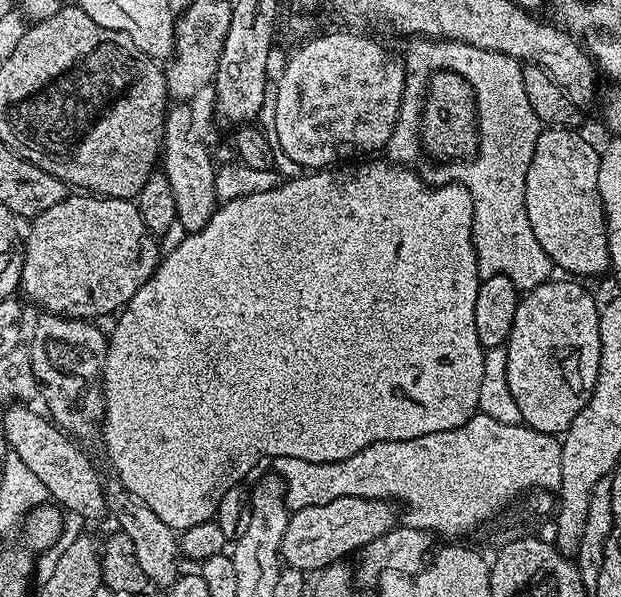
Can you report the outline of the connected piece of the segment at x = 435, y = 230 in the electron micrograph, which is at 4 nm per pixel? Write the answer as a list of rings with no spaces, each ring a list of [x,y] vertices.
[[[381,158],[309,170],[297,174],[301,176],[294,180],[286,179],[273,190],[224,201],[201,232],[186,234],[175,250],[160,257],[153,277],[116,317],[113,336],[111,332],[108,337],[105,369],[101,372],[101,387],[105,390],[103,428],[109,431],[105,436],[105,452],[117,467],[116,479],[121,485],[151,506],[174,530],[214,519],[223,494],[242,483],[264,456],[303,458],[303,462],[320,464],[339,462],[369,444],[455,430],[478,415],[486,349],[481,347],[475,331],[475,294],[482,277],[477,271],[477,251],[473,245],[471,194],[460,182],[432,188],[421,181],[419,173],[409,169],[412,167],[377,159]]]

